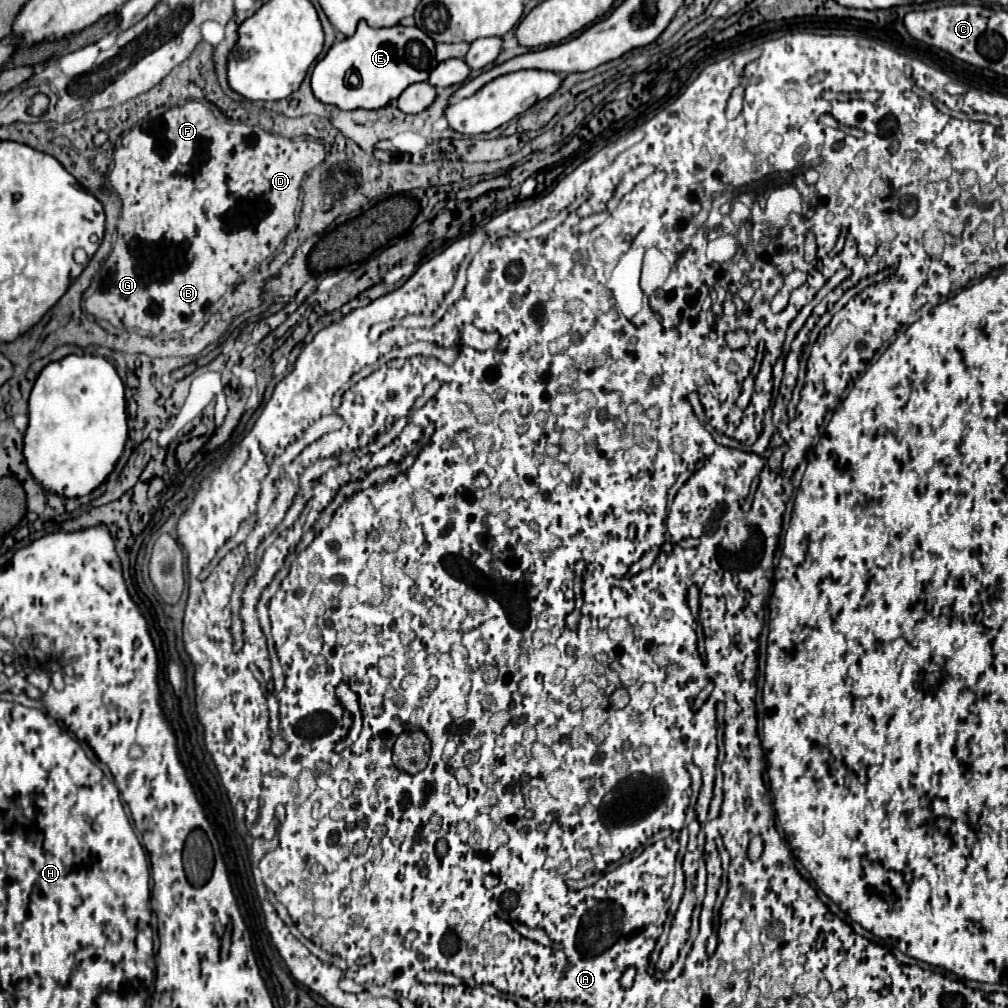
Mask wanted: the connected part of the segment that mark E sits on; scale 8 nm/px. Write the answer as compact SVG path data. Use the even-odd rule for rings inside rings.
M359 21L357 33L347 37L345 41L335 43L329 53L315 65L311 75L311 87L319 101L337 105L339 109L381 109L391 101L399 99L399 95L413 83L427 81L429 69L433 69L433 43L431 39L417 27L383 27L373 29L367 23ZM355 71L361 79L357 87L349 87L345 83L345 73Z

